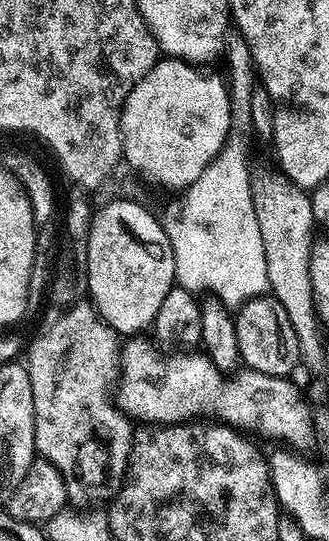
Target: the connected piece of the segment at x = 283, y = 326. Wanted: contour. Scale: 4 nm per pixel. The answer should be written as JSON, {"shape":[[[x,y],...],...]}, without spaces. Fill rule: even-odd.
{"shape":[[[262,296],[249,299],[234,311],[237,328],[237,344],[242,365],[249,370],[256,370],[274,378],[286,378],[294,375],[295,365],[301,362],[297,332],[285,316],[285,308],[274,296]]]}

